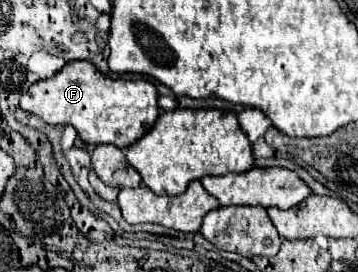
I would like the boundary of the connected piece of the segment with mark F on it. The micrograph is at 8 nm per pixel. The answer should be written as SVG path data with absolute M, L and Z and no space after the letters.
M87 60L69 62L55 76L35 82L21 98L21 108L41 116L47 124L75 126L85 144L113 144L121 150L145 136L159 118L157 88L149 80L109 78Z

